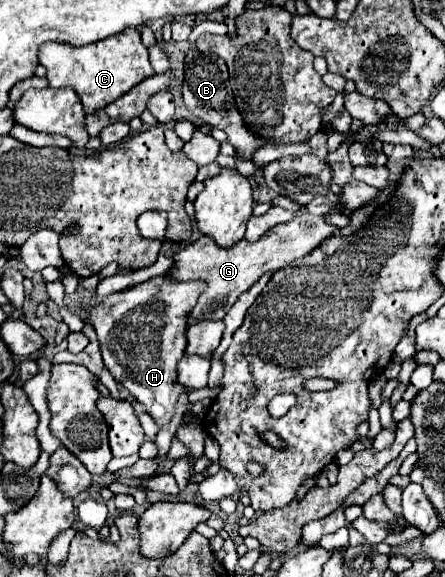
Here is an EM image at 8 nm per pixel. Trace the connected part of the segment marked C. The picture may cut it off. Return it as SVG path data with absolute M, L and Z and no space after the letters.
M125 29L115 37L107 37L107 41L95 41L83 47L43 43L43 49L39 49L39 63L47 69L49 87L73 87L87 115L107 107L111 101L139 85L139 81L153 75L147 47L141 43L141 33L137 29Z

